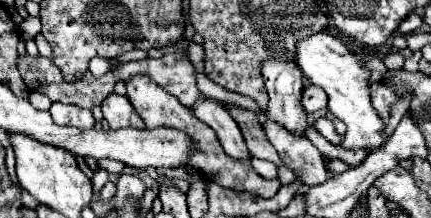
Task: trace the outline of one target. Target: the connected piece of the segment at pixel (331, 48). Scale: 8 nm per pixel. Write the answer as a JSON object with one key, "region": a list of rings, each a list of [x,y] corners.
{"region":[[[315,33],[297,45],[297,63],[313,85],[325,89],[329,95],[329,111],[345,123],[347,133],[343,139],[345,149],[379,149],[387,139],[383,137],[385,123],[371,105],[371,73],[337,37],[331,33]]]}

